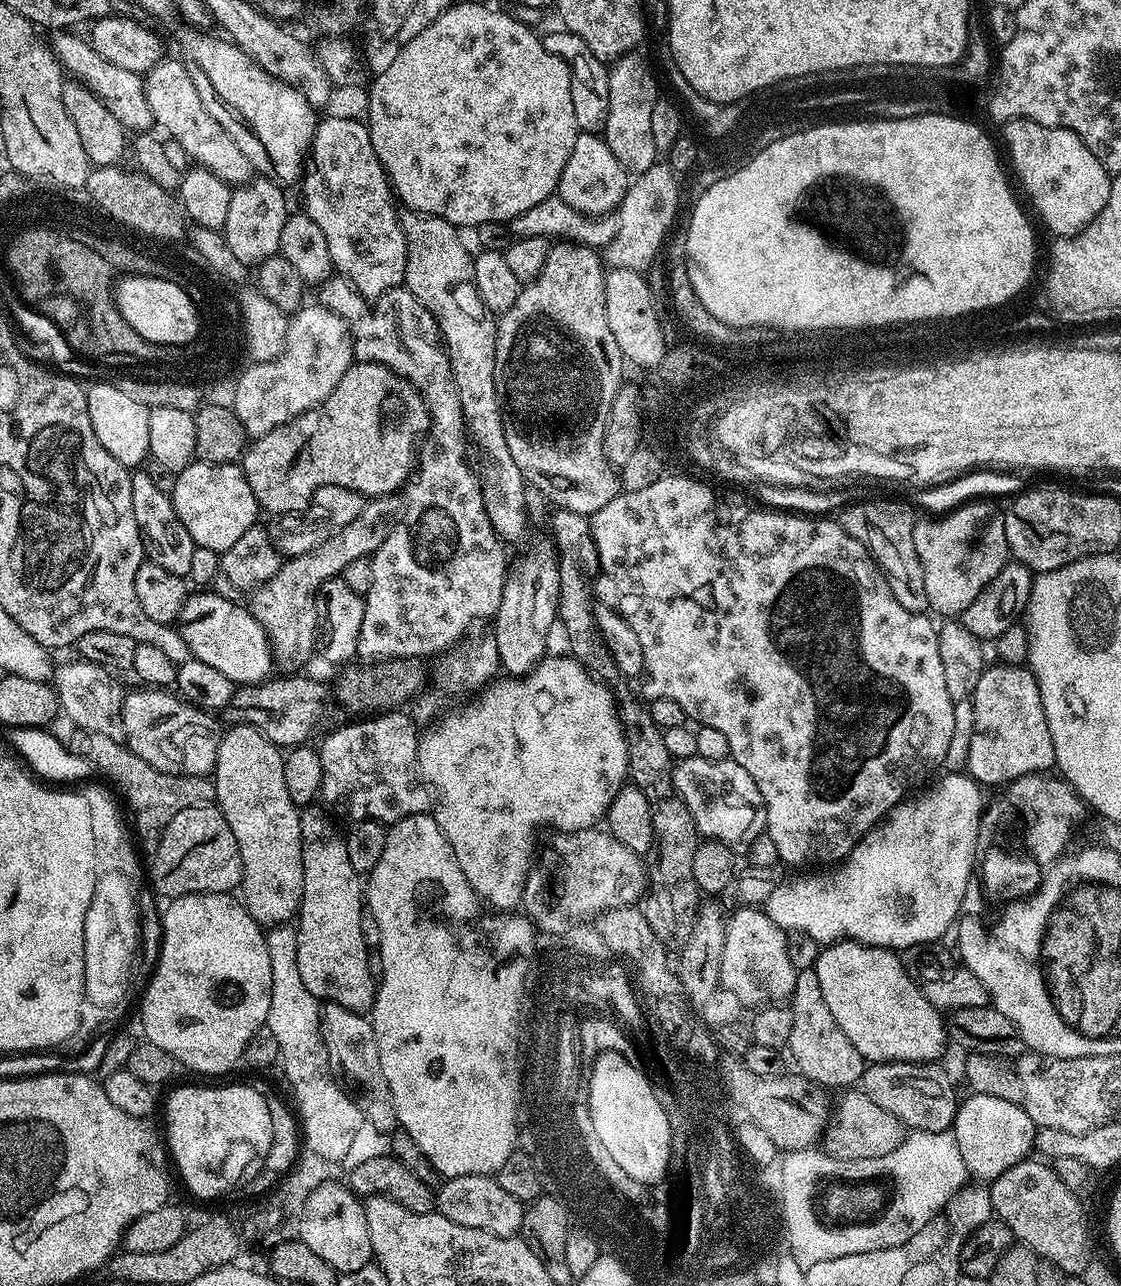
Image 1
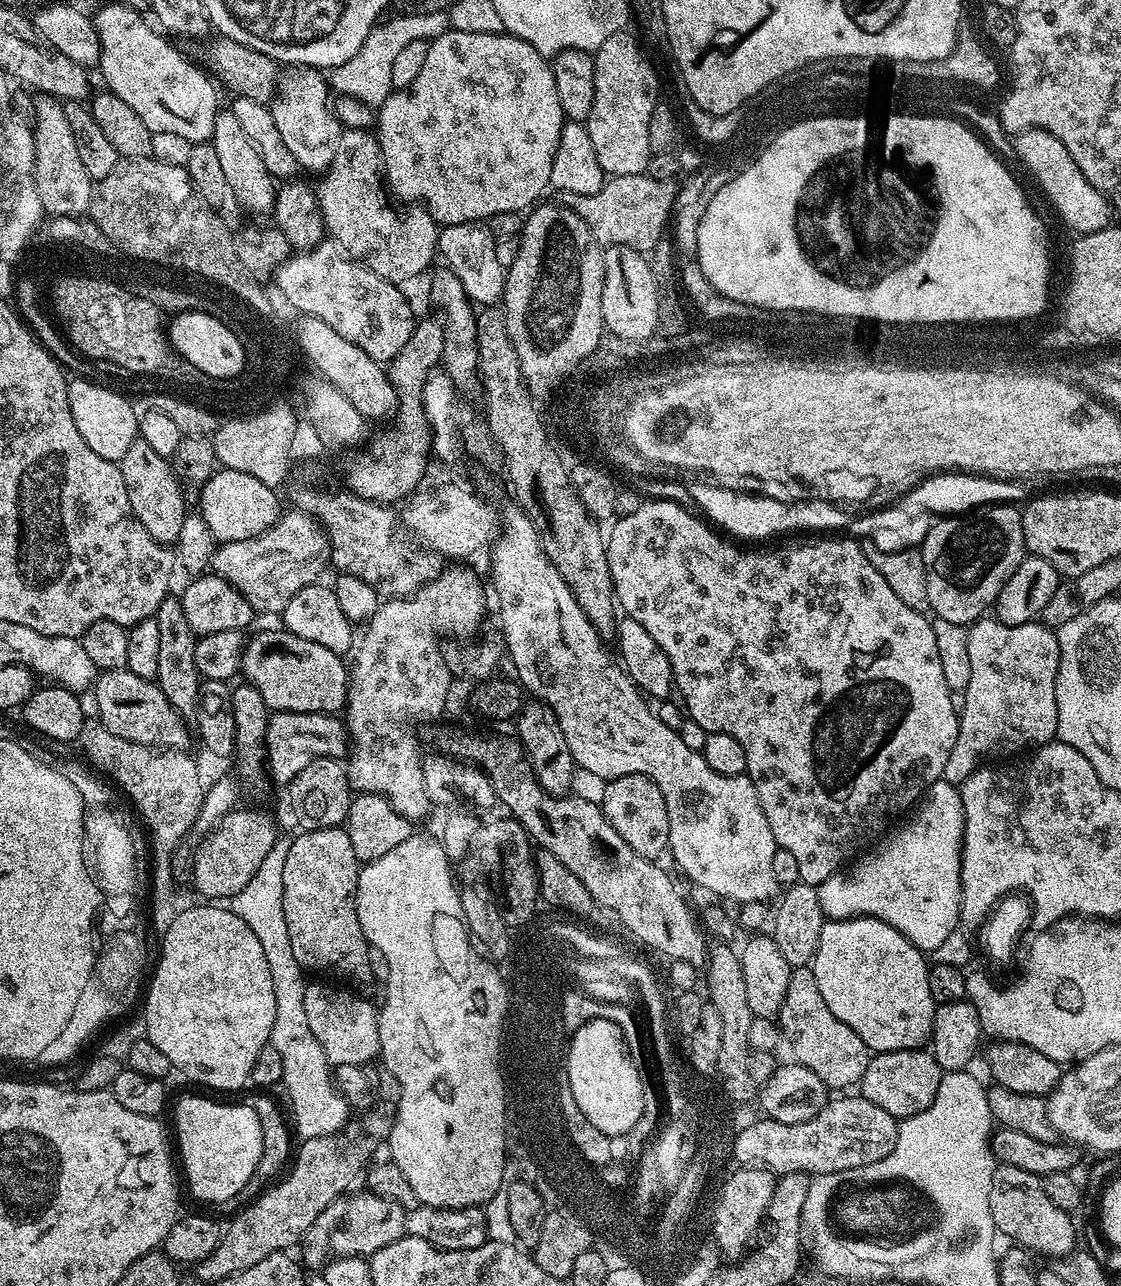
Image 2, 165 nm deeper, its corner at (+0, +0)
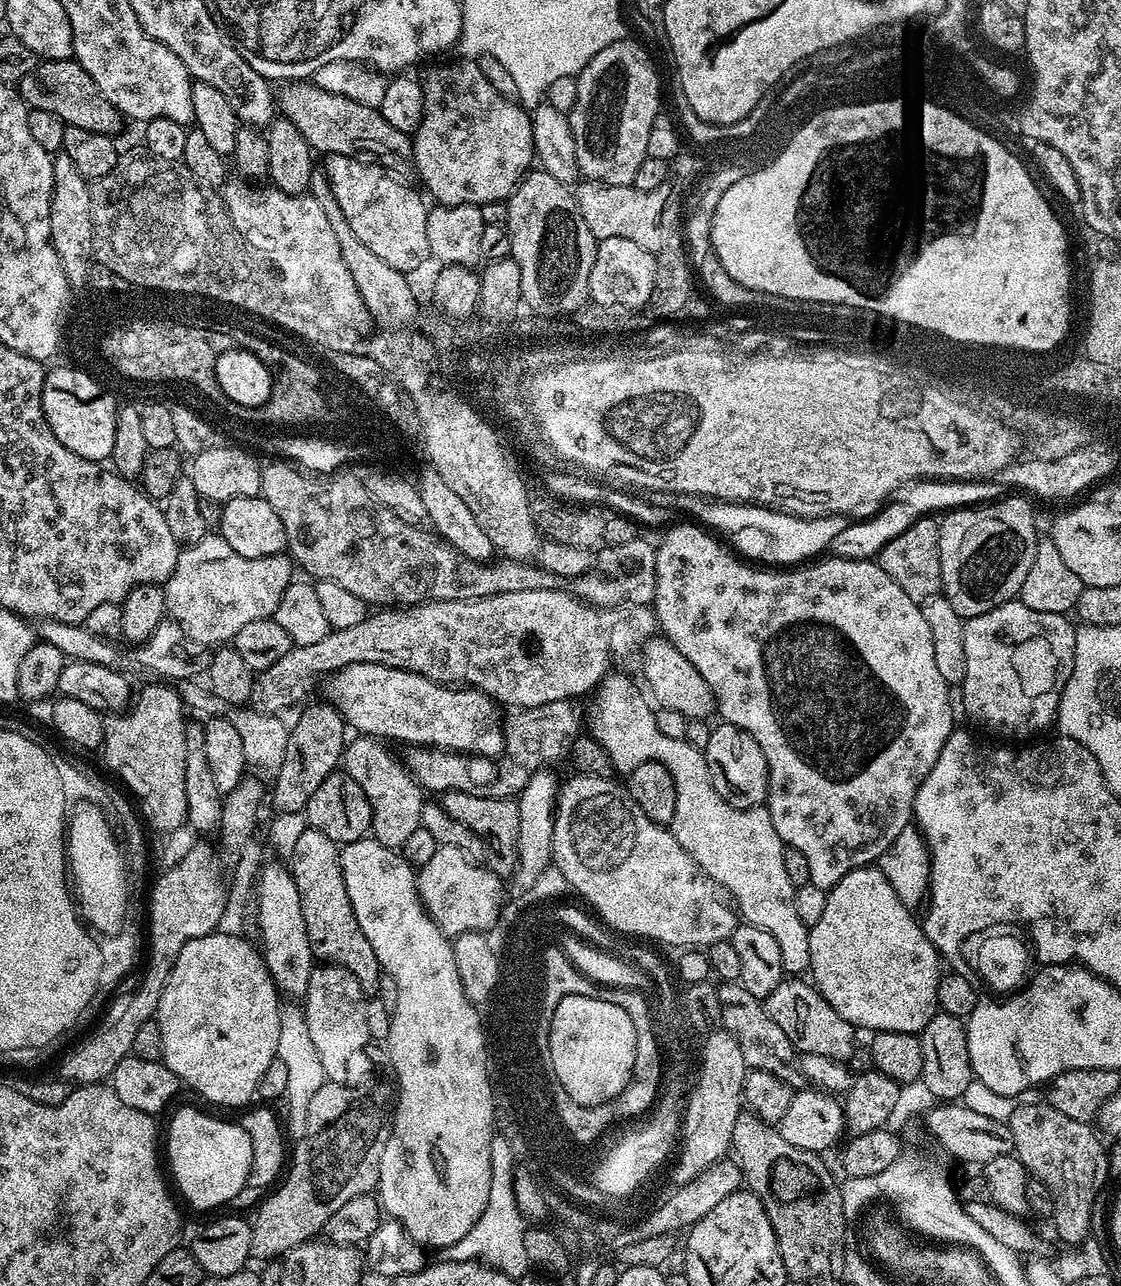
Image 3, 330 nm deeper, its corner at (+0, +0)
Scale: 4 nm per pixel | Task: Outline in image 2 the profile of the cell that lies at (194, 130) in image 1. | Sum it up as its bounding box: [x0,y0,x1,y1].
[94,2,222,145]

